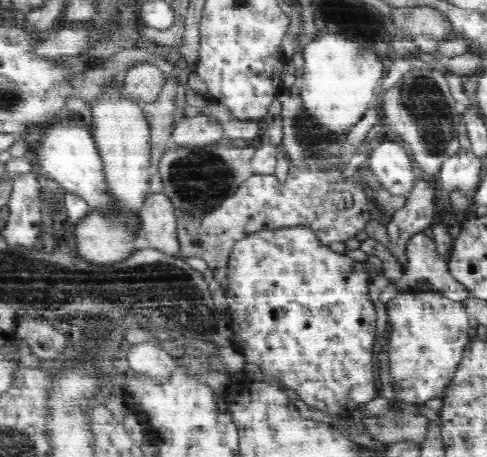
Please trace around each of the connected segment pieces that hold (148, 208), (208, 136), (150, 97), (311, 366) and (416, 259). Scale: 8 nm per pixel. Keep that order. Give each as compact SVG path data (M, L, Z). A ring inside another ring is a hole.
M150 193L140 210L143 244L168 256L180 256L177 237L177 216L170 199L161 193Z
M198 114L194 117L183 117L174 124L169 139L168 150L172 148L194 148L218 142L225 135L224 127L218 119Z
M148 62L127 68L122 82L123 96L136 99L138 105L154 102L167 84L162 70Z
M305 226L278 228L276 230L261 230L238 240L234 244L228 263L228 276L224 287L226 301L228 301L229 327L233 332L233 348L245 357L248 362L254 362L267 379L279 384L285 389L292 388L300 400L312 408L326 414L336 416L346 415L353 409L358 409L362 404L377 398L378 389L374 383L373 348L376 334L376 310L370 300L370 279L364 262L358 262L346 254L332 251L328 245L323 245L315 237L314 232Z
M423 232L414 234L406 246L406 271L394 281L398 292L412 291L417 281L427 280L431 290L464 303L471 293L450 273L447 261L437 254L435 242Z

